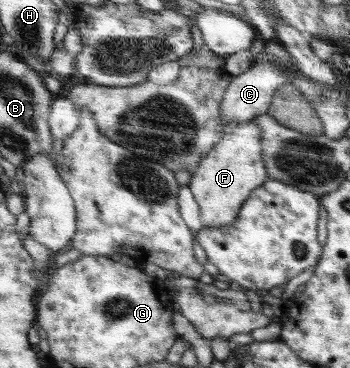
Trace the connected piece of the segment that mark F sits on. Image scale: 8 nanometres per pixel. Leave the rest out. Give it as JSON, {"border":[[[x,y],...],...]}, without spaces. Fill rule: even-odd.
{"border":[[[252,120],[232,128],[201,160],[192,173],[189,188],[200,208],[203,227],[230,225],[239,214],[242,204],[269,177],[260,145],[260,129]]]}

